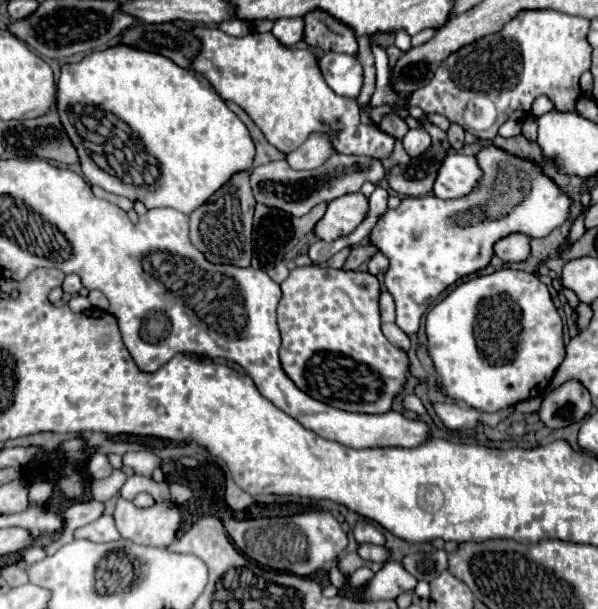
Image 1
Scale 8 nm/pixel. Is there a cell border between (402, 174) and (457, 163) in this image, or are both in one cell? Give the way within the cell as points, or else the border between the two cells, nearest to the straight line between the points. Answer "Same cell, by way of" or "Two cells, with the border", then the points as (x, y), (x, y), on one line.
Two cells, with the border (432, 194), (434, 182), (437, 180), (438, 170), (441, 168), (442, 162), (445, 160), (445, 157), (448, 157), (450, 154), (453, 154), (454, 152)

